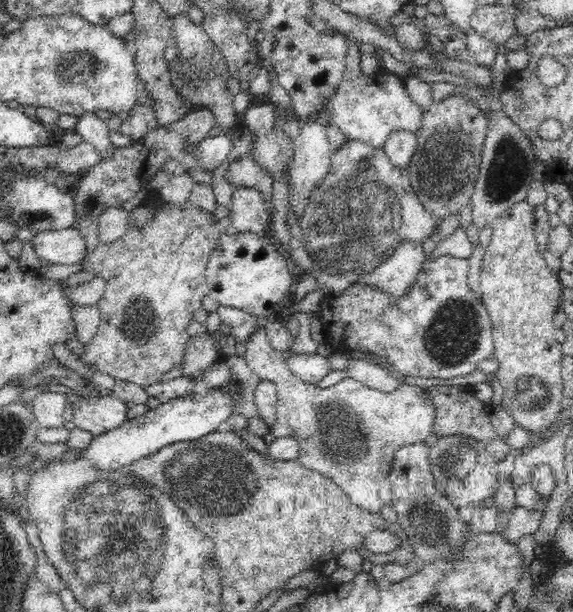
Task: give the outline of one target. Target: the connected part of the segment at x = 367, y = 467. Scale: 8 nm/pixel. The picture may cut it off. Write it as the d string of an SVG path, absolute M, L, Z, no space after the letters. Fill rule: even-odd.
M266 316L258 317L258 328L245 343L244 357L251 371L262 381L276 384L276 422L271 428L271 436L295 438L299 446L297 460L300 464L330 478L349 497L351 504L371 514L378 514L391 502L393 493L389 477L395 452L408 444L424 443L426 436L431 433L435 419L435 408L431 400L419 387L405 383L396 391L388 393L367 387L350 377L344 377L337 384L329 384L327 388L308 384L290 371L286 356L270 344L265 329L268 324Z

